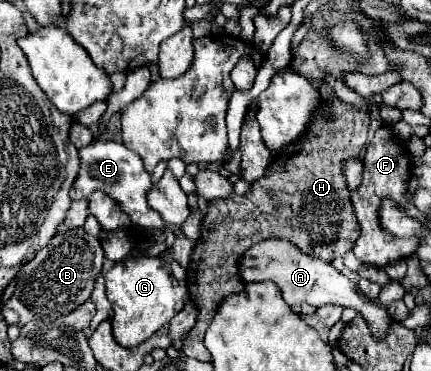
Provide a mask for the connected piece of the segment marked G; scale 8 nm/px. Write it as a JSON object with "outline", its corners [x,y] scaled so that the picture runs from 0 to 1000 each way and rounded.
{"outline":[[[304,693],[290,709],[267,709],[244,736],[244,768],[248,806],[262,827],[262,908],[295,941],[327,930],[369,887],[378,887],[434,811],[434,774],[401,747],[392,704],[369,693]]]}

